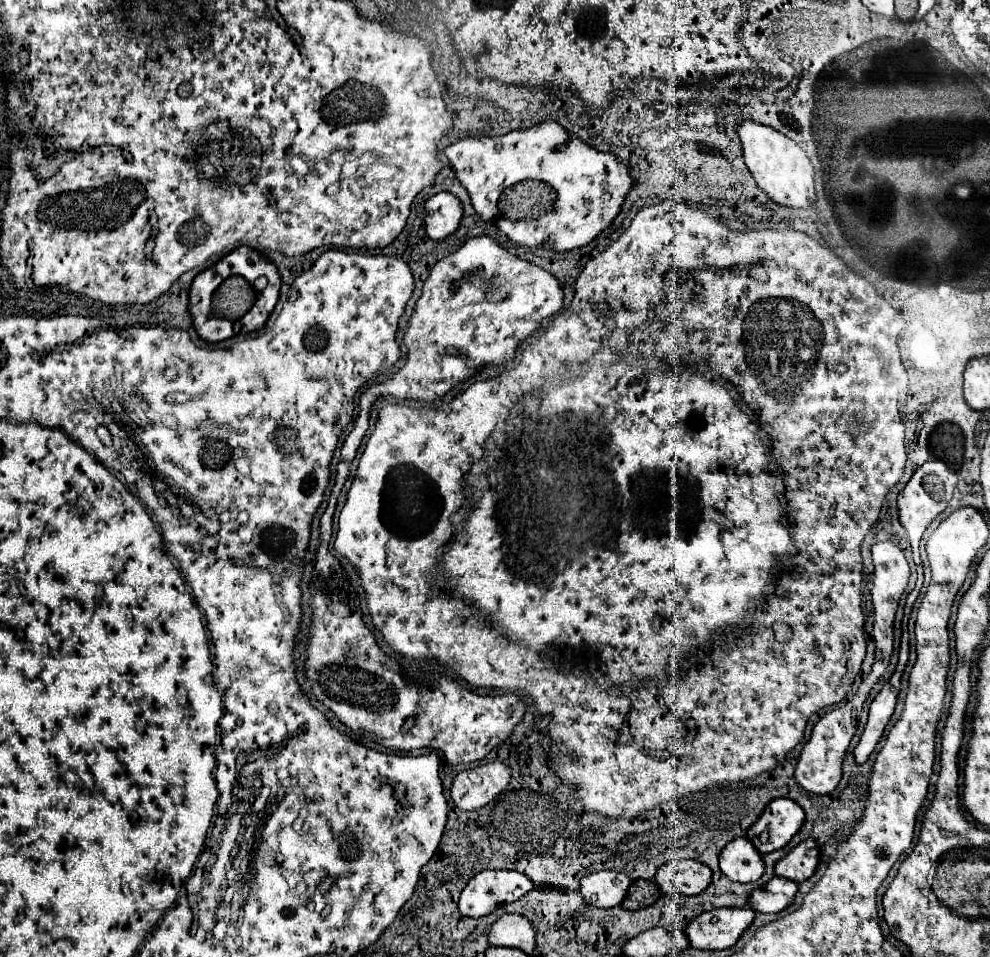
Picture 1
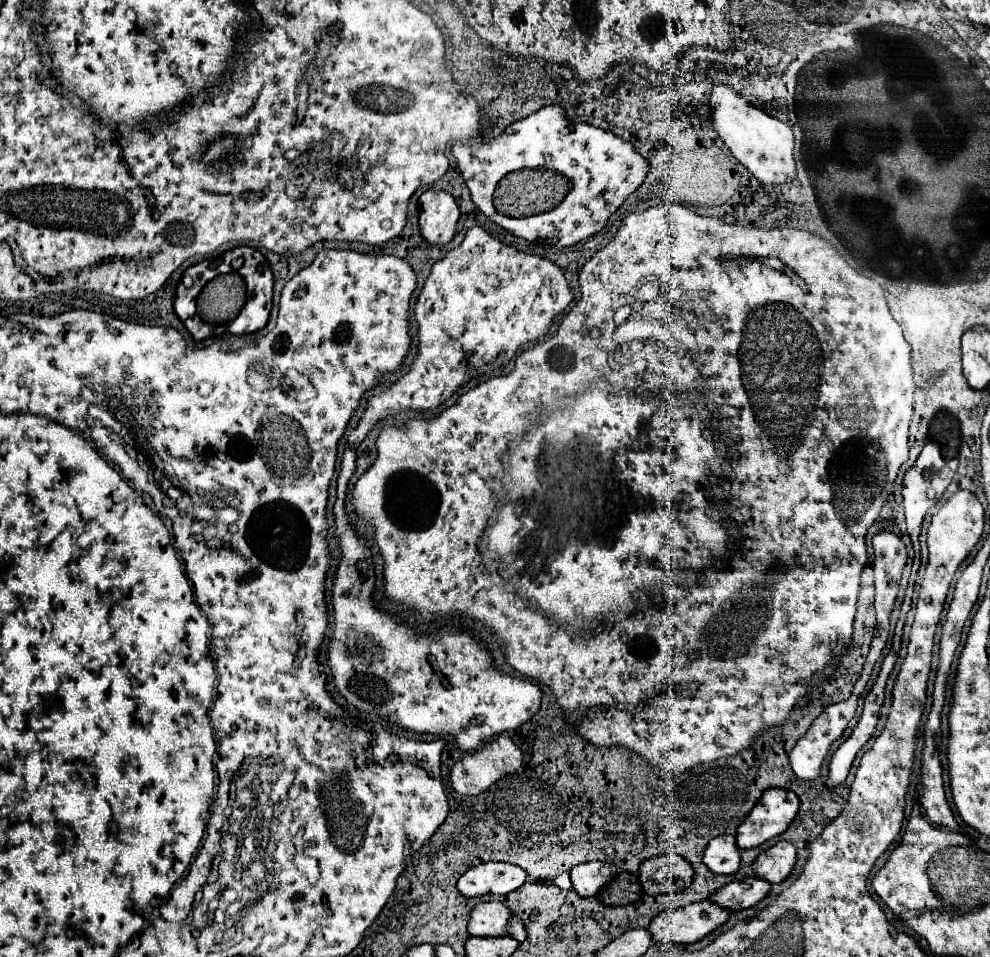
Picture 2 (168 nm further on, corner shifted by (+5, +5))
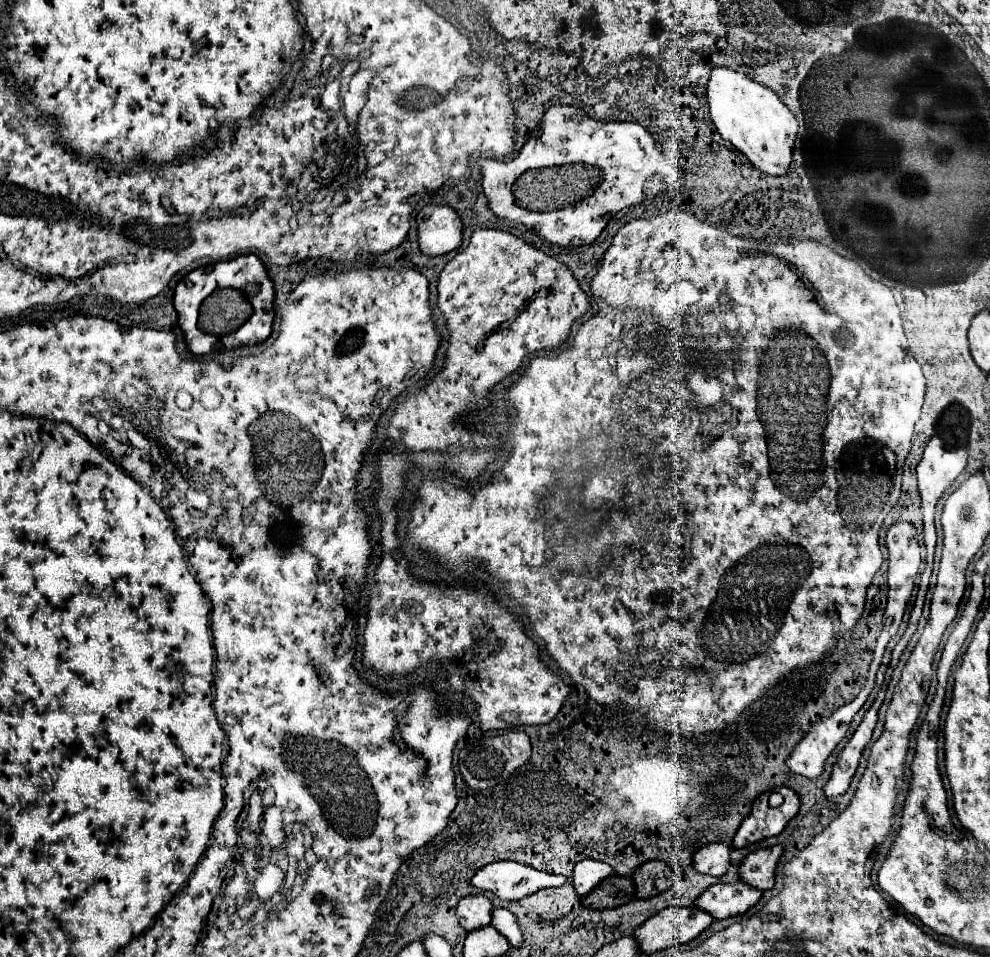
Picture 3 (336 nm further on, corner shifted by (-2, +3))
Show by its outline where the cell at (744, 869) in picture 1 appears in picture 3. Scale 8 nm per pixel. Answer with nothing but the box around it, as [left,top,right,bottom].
[692,844,730,876]

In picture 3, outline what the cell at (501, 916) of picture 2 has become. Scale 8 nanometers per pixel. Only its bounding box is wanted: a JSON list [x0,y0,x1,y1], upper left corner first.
[456,894,492,932]

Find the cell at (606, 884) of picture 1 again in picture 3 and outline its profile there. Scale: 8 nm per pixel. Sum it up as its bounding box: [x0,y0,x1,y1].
[572,860,612,898]

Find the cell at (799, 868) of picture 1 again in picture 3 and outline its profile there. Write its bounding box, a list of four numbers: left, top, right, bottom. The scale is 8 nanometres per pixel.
[738,846,782,890]

